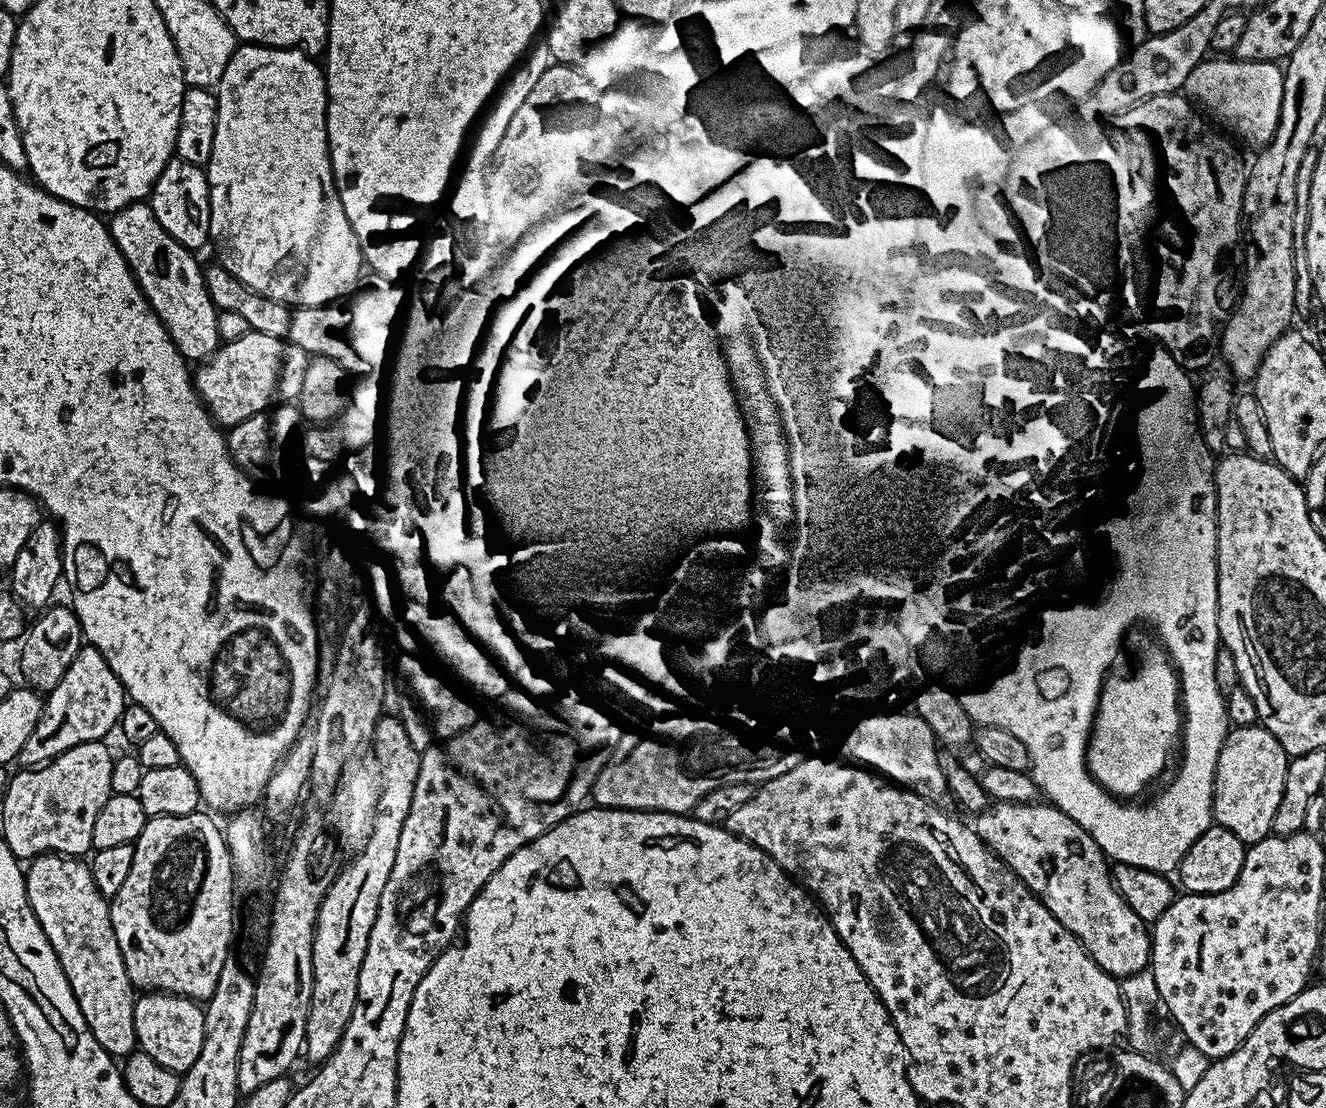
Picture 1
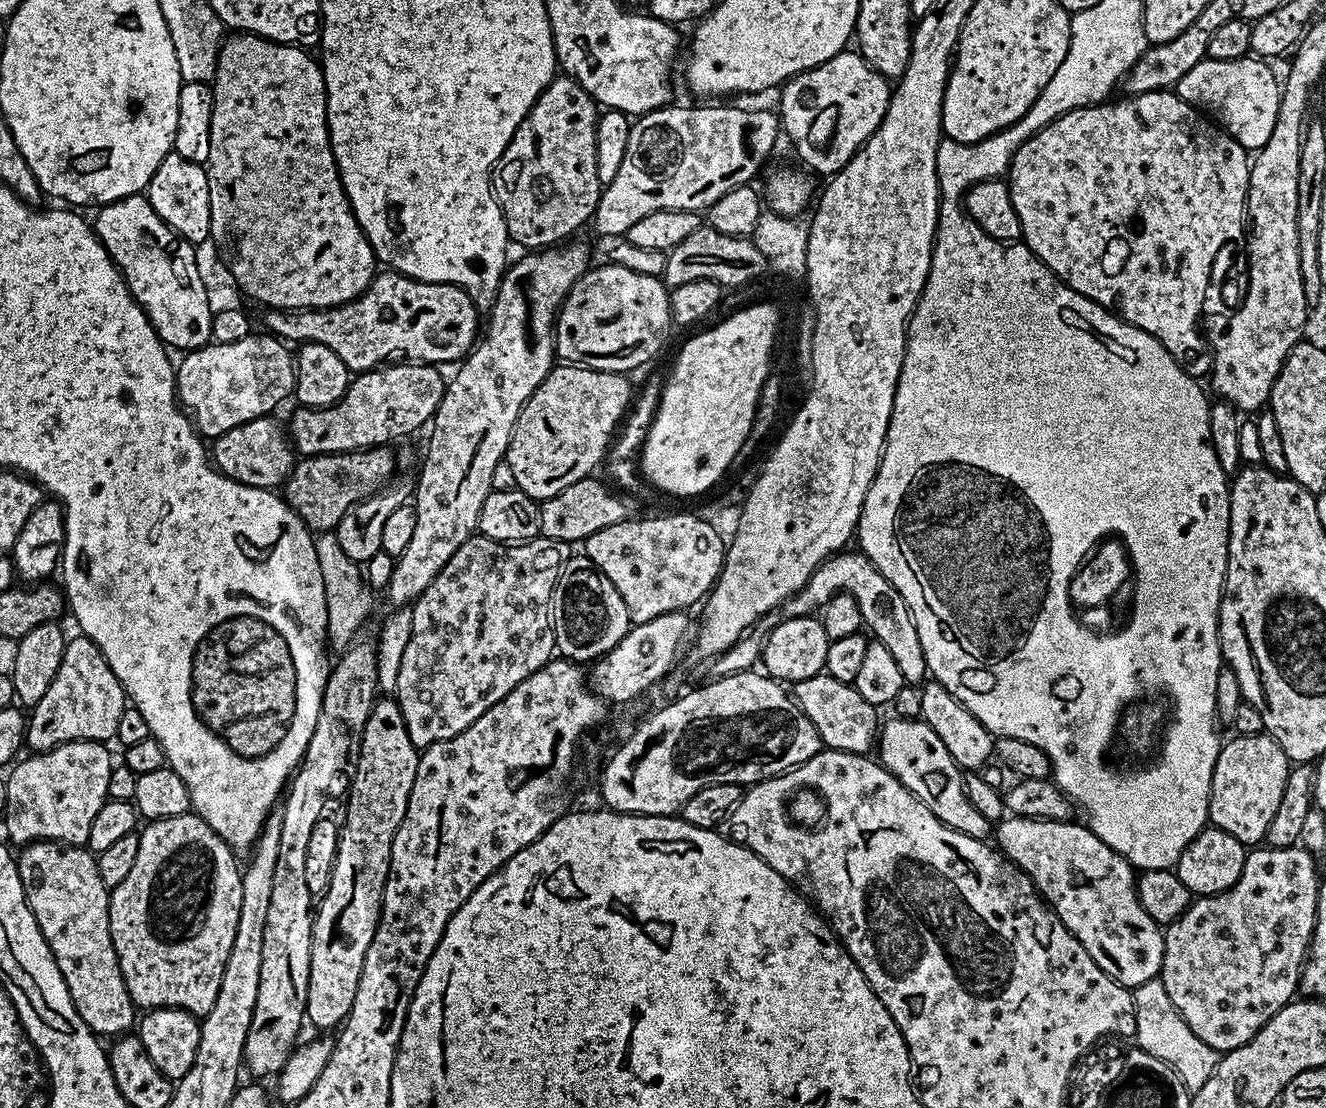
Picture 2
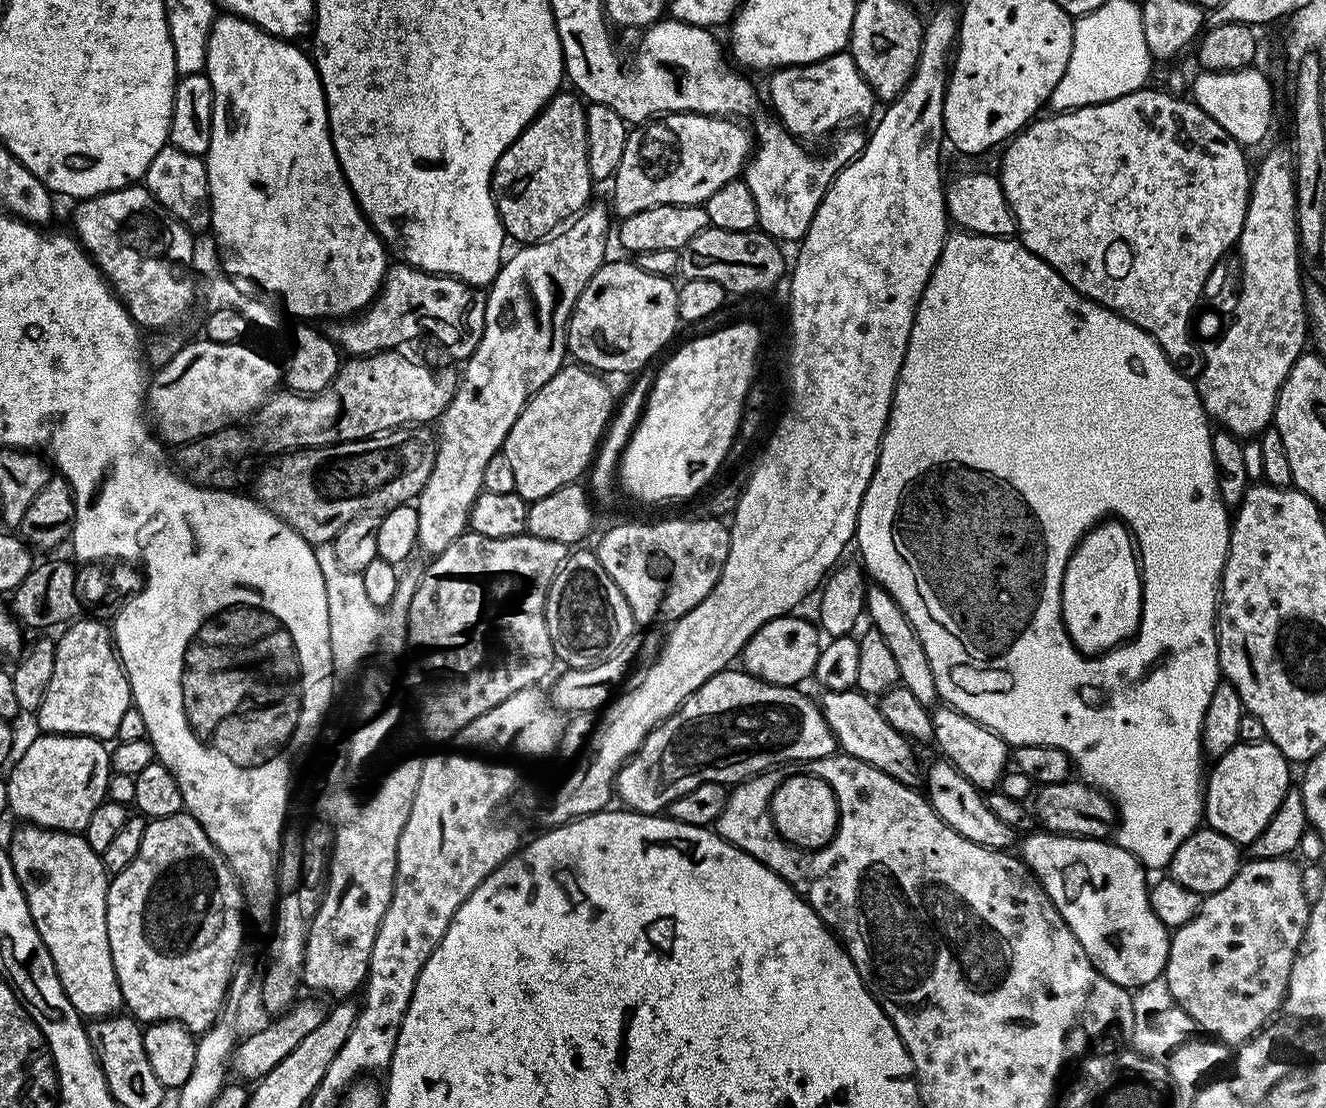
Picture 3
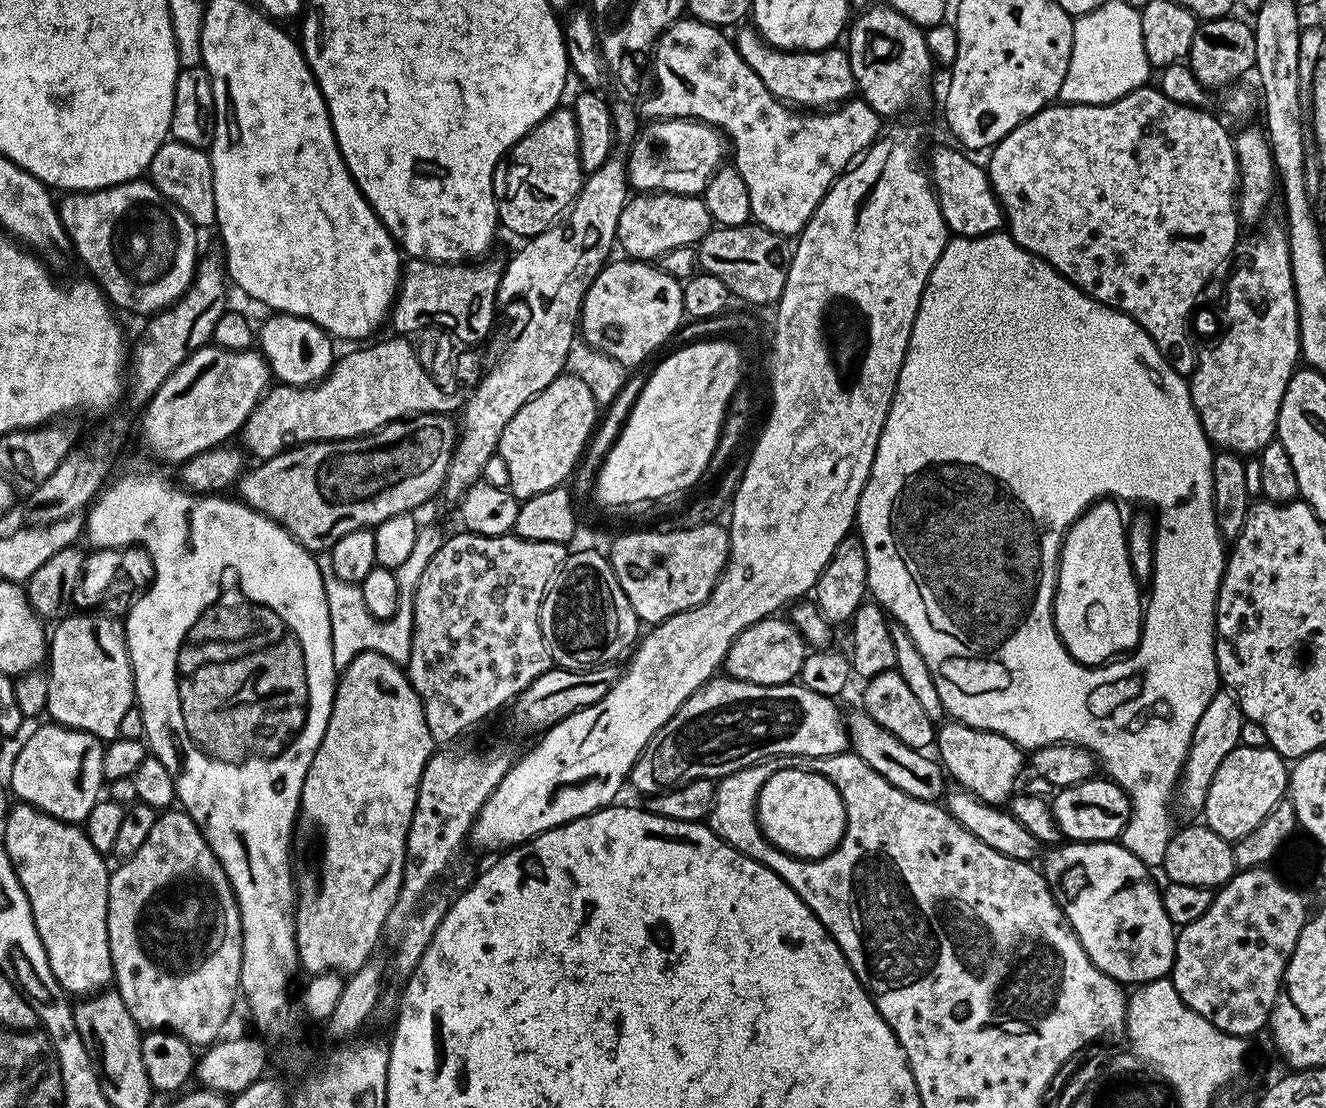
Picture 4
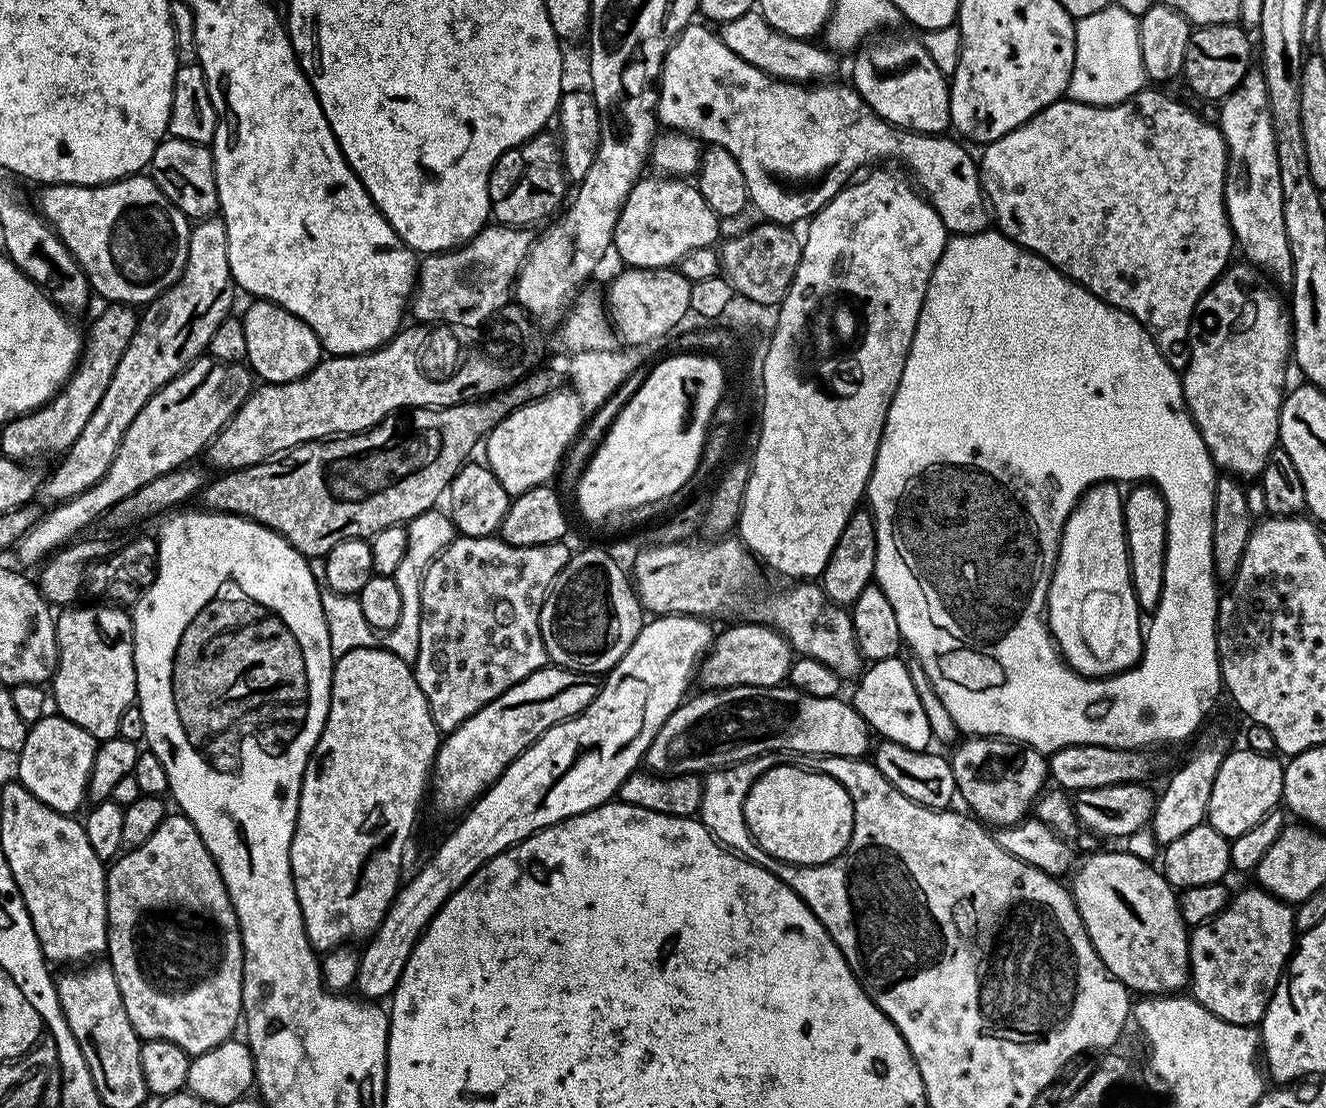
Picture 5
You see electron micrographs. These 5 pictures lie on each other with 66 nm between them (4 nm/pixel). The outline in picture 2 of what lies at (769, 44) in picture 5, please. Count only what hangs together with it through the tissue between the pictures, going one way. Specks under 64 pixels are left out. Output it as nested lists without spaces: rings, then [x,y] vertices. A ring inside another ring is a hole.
[[[845,50],[810,70],[791,76],[779,92],[778,119],[783,135],[788,135],[789,142],[796,147],[799,163],[823,178],[842,171],[852,155],[876,133],[892,97],[886,77],[873,70],[856,50]],[[823,116],[824,124],[816,124]]]

